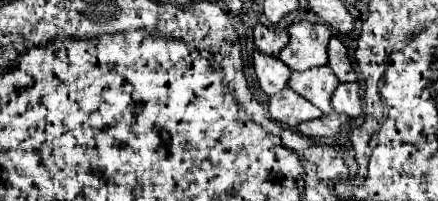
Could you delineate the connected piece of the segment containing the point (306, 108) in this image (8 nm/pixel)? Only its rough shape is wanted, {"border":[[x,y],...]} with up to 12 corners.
{"border":[[294,90],[270,96],[270,116],[296,124],[318,118],[322,112]]}

